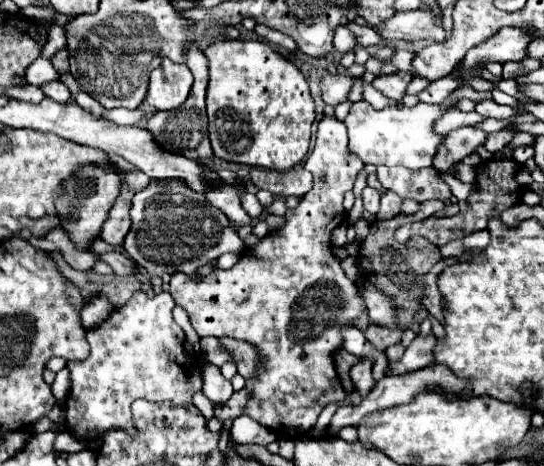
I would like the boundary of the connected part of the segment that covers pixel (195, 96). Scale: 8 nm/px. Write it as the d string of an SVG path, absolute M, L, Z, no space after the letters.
M191 42L191 46L187 48L187 58L185 64L189 66L189 70L195 76L191 94L187 98L187 102L179 108L179 110L169 110L169 112L155 112L149 122L147 122L147 130L155 136L157 144L169 152L175 154L183 154L191 160L205 160L205 158L213 158L213 150L207 138L207 114L205 114L205 94L207 94L207 82L209 82L209 64L207 58L203 54L203 50L199 50L199 46L195 42Z

